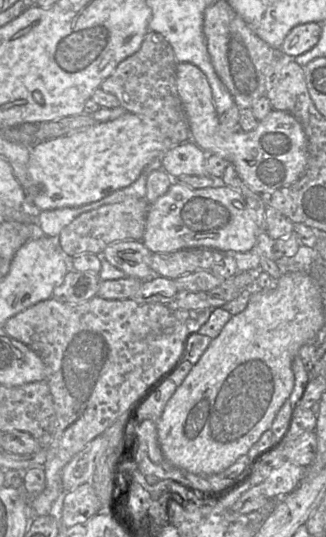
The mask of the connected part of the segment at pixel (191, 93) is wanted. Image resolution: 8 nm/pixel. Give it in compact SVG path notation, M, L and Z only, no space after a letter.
M177 63L176 86L189 122L191 140L206 153L206 158L218 155L226 159L250 190L257 194L273 192L302 177L306 169L308 142L301 124L291 114L272 110L252 131L221 136L218 114L205 74L191 63Z

